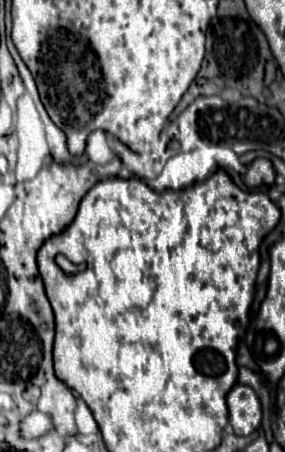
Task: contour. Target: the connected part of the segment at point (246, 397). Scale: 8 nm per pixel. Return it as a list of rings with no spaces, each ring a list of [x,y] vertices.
[[[234,384],[234,388],[226,396],[226,404],[228,404],[228,418],[234,428],[234,434],[250,436],[260,426],[262,408],[258,396],[250,386]]]

